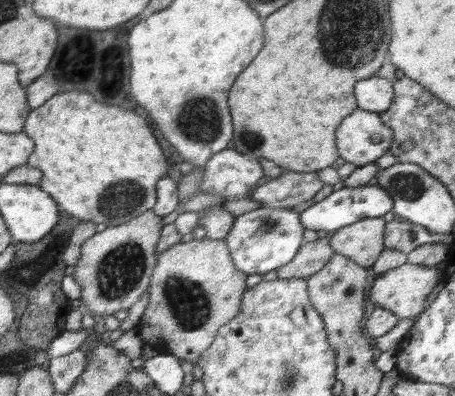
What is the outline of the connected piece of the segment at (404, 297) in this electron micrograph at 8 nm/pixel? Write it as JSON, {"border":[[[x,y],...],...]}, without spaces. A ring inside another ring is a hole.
{"border":[[[404,263],[398,268],[386,271],[376,277],[370,287],[370,300],[373,307],[380,307],[392,311],[399,319],[417,317],[422,312],[422,302],[432,292],[432,288],[439,284],[437,267],[420,266]]]}

